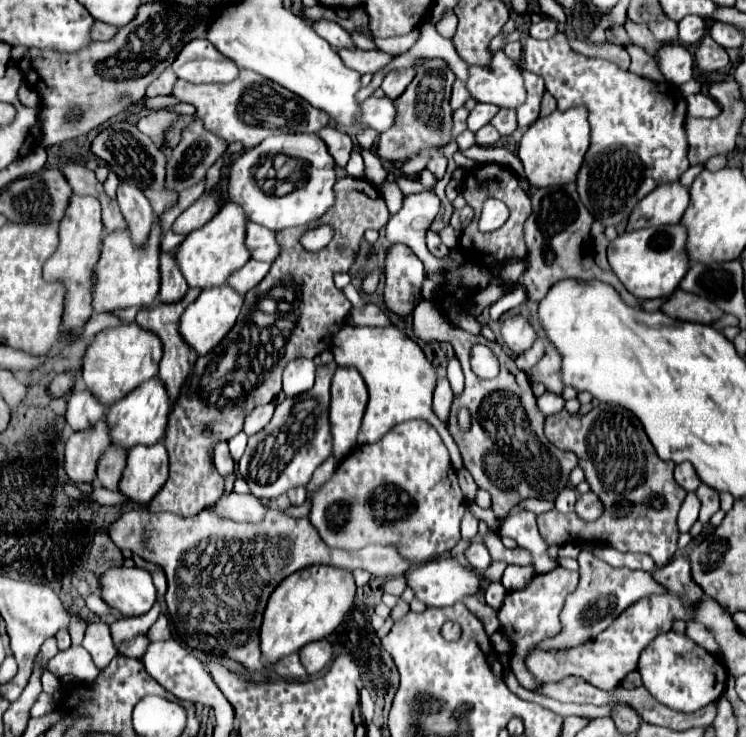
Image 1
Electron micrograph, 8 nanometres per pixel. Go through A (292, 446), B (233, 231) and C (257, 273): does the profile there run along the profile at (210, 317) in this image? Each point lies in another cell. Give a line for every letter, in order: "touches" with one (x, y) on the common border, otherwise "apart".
A: apart
B: touches (213, 287)
C: touches (234, 289)

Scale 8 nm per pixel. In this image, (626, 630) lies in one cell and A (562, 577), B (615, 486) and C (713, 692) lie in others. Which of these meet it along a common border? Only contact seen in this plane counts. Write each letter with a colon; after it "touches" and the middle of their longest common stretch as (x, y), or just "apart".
A: touches (528, 670)
B: touches (665, 564)
C: touches (648, 644)

